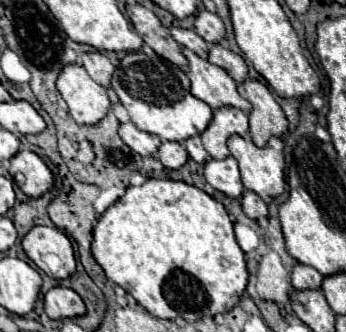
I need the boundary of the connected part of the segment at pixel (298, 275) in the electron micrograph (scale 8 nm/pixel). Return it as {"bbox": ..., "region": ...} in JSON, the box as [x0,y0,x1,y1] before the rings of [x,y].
{"bbox":[290,263,324,291],"region":[[[296,263],[296,265],[292,267],[292,277],[290,277],[290,281],[292,281],[292,287],[294,287],[294,289],[300,289],[300,291],[304,291],[304,289],[320,289],[322,279],[324,279],[324,277],[322,277],[314,267],[310,267],[310,265]]]}

